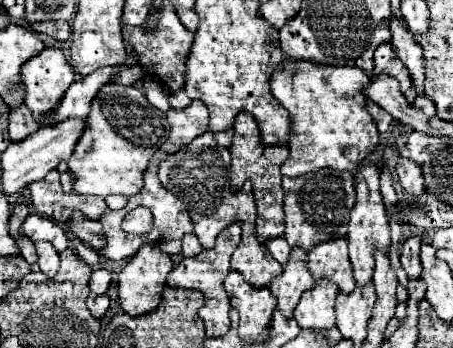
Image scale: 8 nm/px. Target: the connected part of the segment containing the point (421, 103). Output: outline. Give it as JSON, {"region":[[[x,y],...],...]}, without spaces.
{"region":[[[419,95],[419,97],[415,97],[415,101],[413,101],[413,107],[415,107],[415,111],[421,111],[421,113],[425,113],[427,117],[433,117],[433,115],[435,115],[435,103],[433,103],[429,97],[425,97],[425,95]]]}

